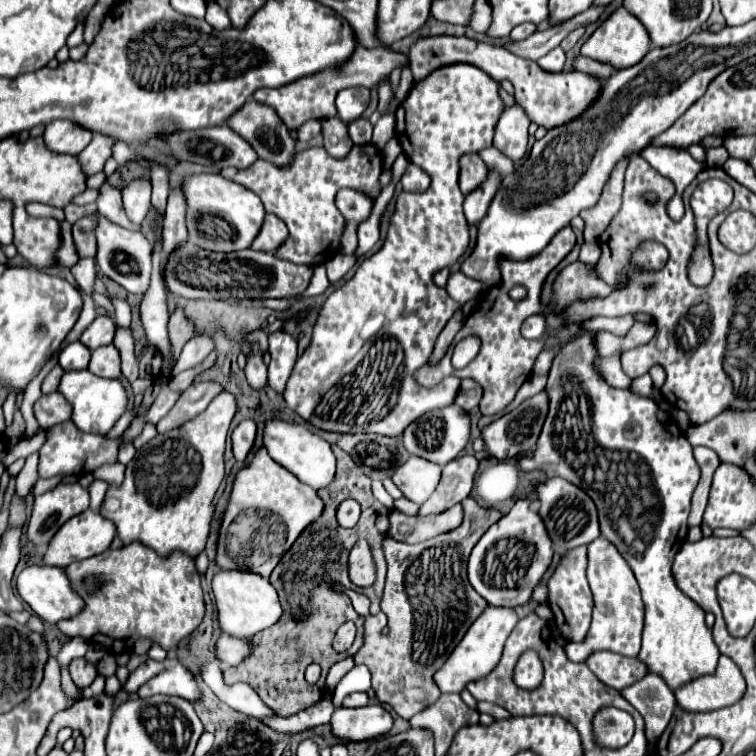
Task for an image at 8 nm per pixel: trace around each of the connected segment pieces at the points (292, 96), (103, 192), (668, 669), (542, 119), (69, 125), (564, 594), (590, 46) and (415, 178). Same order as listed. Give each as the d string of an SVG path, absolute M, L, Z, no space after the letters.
M356 46L356 50L352 52L352 56L342 64L342 66L332 66L332 68L326 68L322 72L316 72L316 74L310 74L310 76L304 76L292 84L286 84L286 86L280 86L280 88L260 88L254 92L254 100L256 102L262 102L262 104L268 104L272 106L278 116L286 122L286 126L290 130L296 130L300 128L306 120L324 120L324 118L332 118L336 116L336 94L348 86L366 86L366 88L372 88L376 86L380 80L388 78L390 72L402 64L408 62L408 58L400 52L394 52L390 48L362 48L362 46Z
M104 182L104 186L100 188L100 198L96 200L98 212L100 212L104 218L108 218L110 222L114 222L114 224L118 224L118 226L122 226L122 228L126 228L126 230L136 230L136 232L140 232L140 226L128 220L120 198L122 198L120 192Z
M570 324L562 328L558 336L546 342L548 348L556 342L570 340L558 352L550 368L550 378L546 384L550 396L550 412L538 438L534 462L556 464L556 476L576 484L594 500L598 508L600 534L618 548L618 552L632 568L646 604L644 638L638 660L648 666L648 672L658 674L670 690L676 690L676 686L682 686L684 682L688 682L688 678L696 678L696 674L712 674L720 656L712 634L704 624L702 608L696 606L696 602L692 602L682 590L678 590L670 572L676 552L686 542L686 518L690 512L692 492L700 478L700 468L696 466L696 460L692 456L692 446L684 438L684 432L678 428L678 424L672 418L660 418L658 422L660 408L656 406L656 402L636 396L630 390L612 390L606 382L602 382L600 374L592 370L592 358L596 358L598 354L596 350L592 350L592 346L588 346L588 334L576 338L576 330L580 330L580 326Z
M466 36L422 38L410 48L410 62L412 62L412 72L414 72L416 82L424 80L438 68L456 64L456 62L478 66L488 76L492 76L496 82L502 82L504 78L508 78L514 84L516 102L520 102L520 106L524 106L524 110L532 122L536 122L538 126L544 126L546 130L564 126L564 124L576 120L578 116L582 116L588 110L588 106L592 106L592 102L598 98L598 94L602 90L602 82L604 82L602 78L596 78L596 76L590 76L584 72L576 72L576 70L546 72L546 70L540 70L540 66L534 60L520 58L520 56L512 54L510 50L504 50L500 46L486 44L486 42L476 42Z
M56 120L46 126L44 140L46 146L54 152L80 154L92 140L92 132L84 126L78 126L72 120Z
M578 546L566 552L560 566L552 572L548 580L548 588L550 588L550 608L554 612L560 634L564 634L564 638L568 638L570 642L584 640L590 628L590 618L592 618L592 608L594 608L592 590L586 580L586 546Z
M624 6L616 8L596 30L594 34L582 44L582 54L584 56L590 56L590 58L596 58L600 62L608 62L612 64L616 70L622 70L622 68L628 68L628 66L634 66L636 62L640 62L646 52L650 50L650 38L642 26L642 22L632 16Z
M410 162L400 182L406 192L424 192L430 186L430 176L420 166Z

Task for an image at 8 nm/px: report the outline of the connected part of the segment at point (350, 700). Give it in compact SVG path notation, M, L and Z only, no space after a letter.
M364 692L348 694L348 696L344 698L344 702L342 702L342 706L346 706L346 708L360 708L360 706L364 706L364 704L368 704L368 696L366 696Z

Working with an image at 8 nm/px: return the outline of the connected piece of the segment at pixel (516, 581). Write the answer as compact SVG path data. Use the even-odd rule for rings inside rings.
M518 500L508 514L492 524L474 546L468 560L468 580L490 606L522 606L552 562L552 542L542 518L530 510L530 500Z

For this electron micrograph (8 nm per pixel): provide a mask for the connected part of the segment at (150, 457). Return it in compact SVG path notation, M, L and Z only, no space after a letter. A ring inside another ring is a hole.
M220 392L204 412L180 428L158 434L136 452L134 460L126 464L122 486L110 486L100 506L100 514L116 524L124 544L138 540L162 556L172 550L198 556L204 550L214 510L212 498L224 478L226 434L234 414L236 398Z

